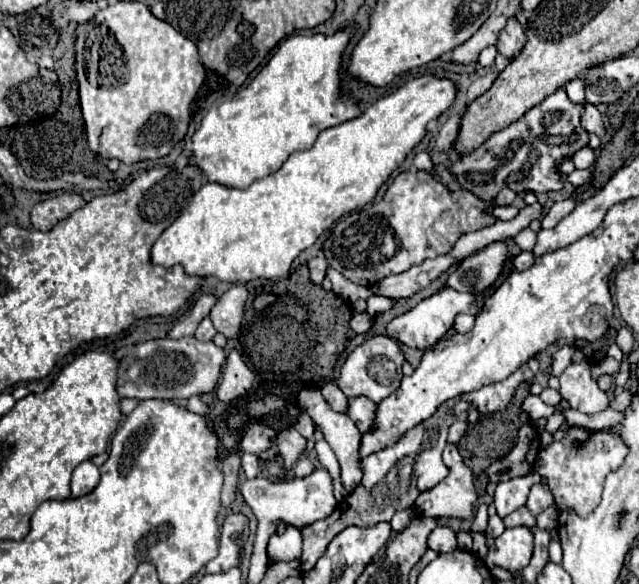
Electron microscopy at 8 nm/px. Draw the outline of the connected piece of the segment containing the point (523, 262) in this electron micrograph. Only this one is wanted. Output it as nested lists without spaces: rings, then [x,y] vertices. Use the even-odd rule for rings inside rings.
[[[522,251],[517,257],[515,257],[515,269],[517,271],[525,271],[525,269],[529,269],[533,265],[535,261],[535,257],[532,252]]]

